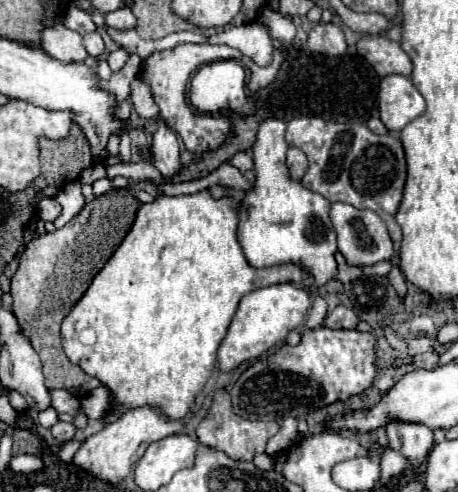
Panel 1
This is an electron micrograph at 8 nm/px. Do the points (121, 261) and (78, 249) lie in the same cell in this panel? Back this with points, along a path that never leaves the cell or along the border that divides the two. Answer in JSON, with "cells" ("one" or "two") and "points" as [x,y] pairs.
{"cells":"two","points":[[91,282],[97,276],[97,273],[103,269],[105,263],[113,256],[119,245],[125,240],[127,234]]}

